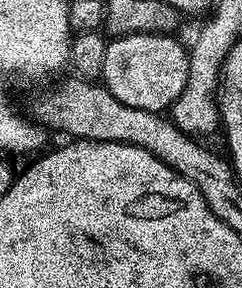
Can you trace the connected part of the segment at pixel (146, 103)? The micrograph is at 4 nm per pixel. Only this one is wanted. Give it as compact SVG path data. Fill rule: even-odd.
M121 35L113 38L106 49L106 61L102 61L102 85L113 97L122 101L122 105L167 112L186 86L188 50L184 43L180 44L172 35Z

